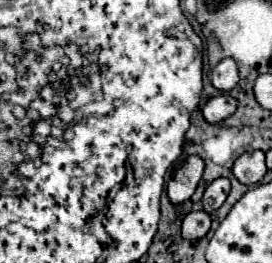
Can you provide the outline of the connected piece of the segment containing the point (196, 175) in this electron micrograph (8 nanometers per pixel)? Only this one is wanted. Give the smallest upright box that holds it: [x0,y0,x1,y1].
[166,155,204,205]

